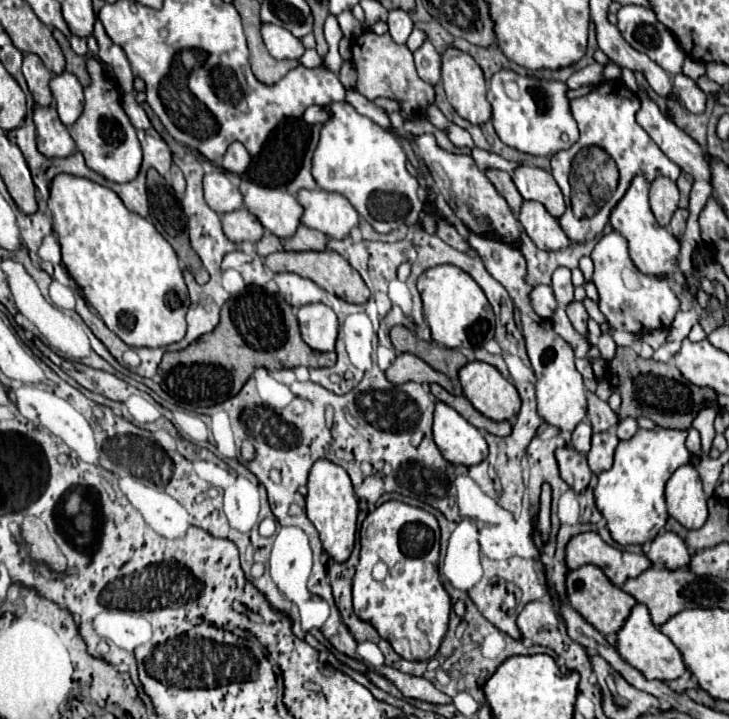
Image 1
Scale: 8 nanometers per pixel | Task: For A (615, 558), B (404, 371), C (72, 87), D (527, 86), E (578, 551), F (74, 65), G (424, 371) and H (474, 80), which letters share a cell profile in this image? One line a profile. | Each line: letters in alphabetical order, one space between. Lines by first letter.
A E
B G
C
D
F
H

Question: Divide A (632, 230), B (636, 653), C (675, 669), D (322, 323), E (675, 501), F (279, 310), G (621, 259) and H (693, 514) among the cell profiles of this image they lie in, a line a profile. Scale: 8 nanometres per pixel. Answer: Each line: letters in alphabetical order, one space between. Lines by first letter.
A
B C
D
E H
F
G

